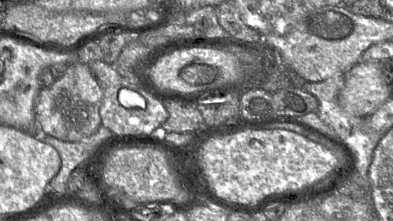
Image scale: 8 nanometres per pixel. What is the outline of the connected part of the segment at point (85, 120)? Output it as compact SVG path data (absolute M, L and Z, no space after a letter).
M79 61L69 65L65 74L50 86L43 87L36 99L36 129L39 133L53 136L65 141L79 141L92 135L101 125L99 113L103 90L93 76L89 65Z

